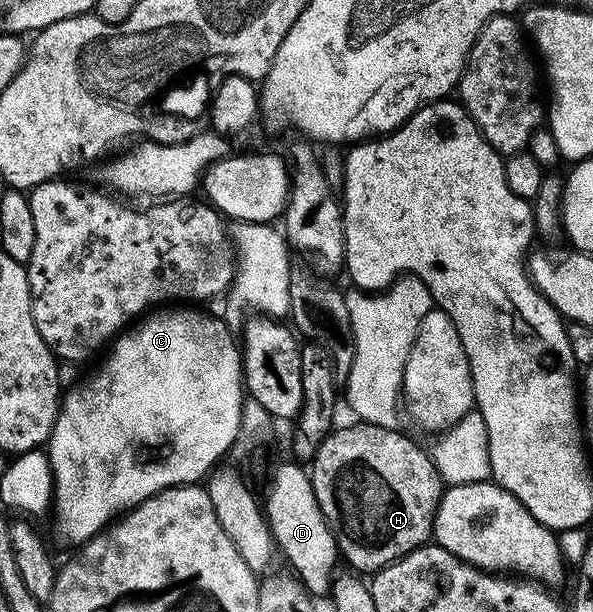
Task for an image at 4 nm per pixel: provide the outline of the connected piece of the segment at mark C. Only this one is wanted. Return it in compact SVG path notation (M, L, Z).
M167 306L162 310L144 315L138 322L114 337L110 345L111 353L103 360L103 365L82 382L76 383L62 397L59 416L55 419L55 428L49 441L49 459L53 469L53 512L59 515L59 532L75 546L82 546L92 536L103 531L120 514L137 507L149 497L166 488L177 488L180 484L193 484L202 481L220 463L219 460L230 448L236 447L239 438L239 427L243 421L245 403L245 384L241 348L231 337L231 332L215 316L206 316L203 312L194 312L191 306Z

